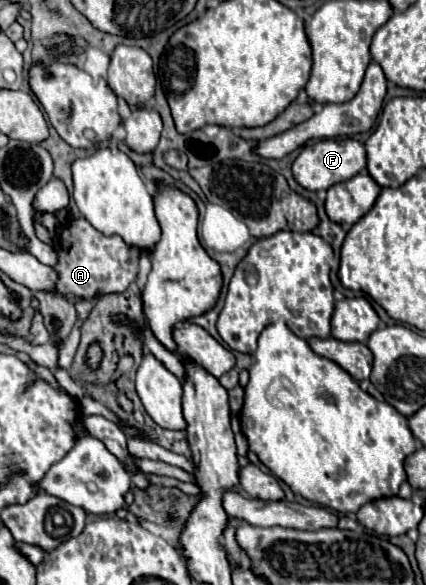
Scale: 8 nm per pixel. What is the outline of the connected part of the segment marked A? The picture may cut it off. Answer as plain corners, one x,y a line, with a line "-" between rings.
84,217
68,219
66,223
62,223
56,231
56,245
58,245
56,247
58,263
54,265
54,271
58,275
56,291
68,301
76,299
90,301
94,297
122,293
140,273
138,267
140,251
136,247
126,245
120,235
104,235
96,231

